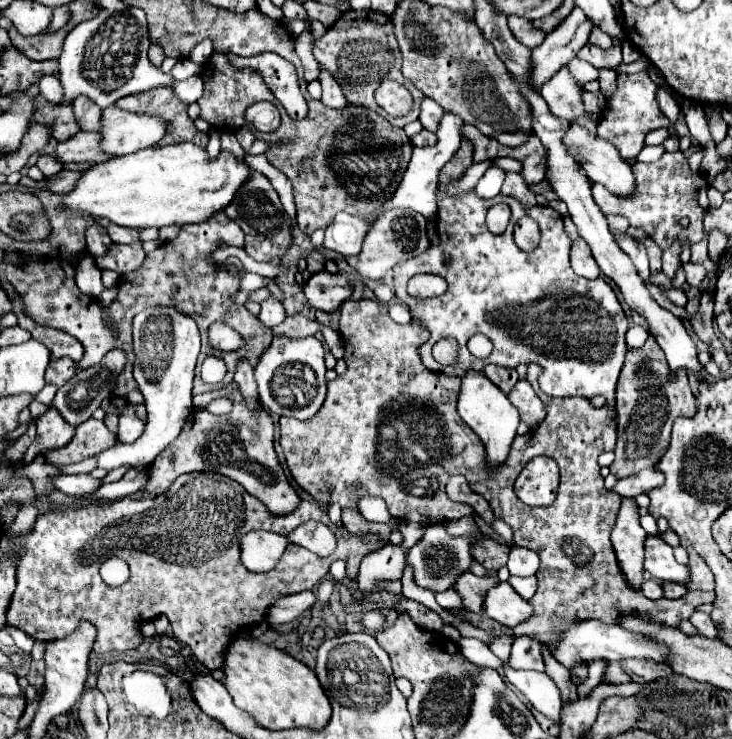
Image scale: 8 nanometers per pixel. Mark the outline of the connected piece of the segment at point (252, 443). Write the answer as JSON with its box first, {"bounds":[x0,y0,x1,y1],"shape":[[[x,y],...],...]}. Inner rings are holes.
{"bounds":[143,389,301,515],"shape":[[[239,389],[231,393],[231,401],[231,415],[211,415],[207,409],[195,411],[195,423],[187,421],[181,435],[151,465],[151,479],[143,493],[149,497],[161,495],[183,473],[219,471],[239,481],[249,493],[253,493],[253,497],[265,503],[271,515],[285,515],[287,511],[295,511],[299,507],[301,499],[295,487],[287,481],[273,449],[273,421],[269,413],[265,409],[259,411],[259,415],[251,413],[247,405],[241,403],[243,399]]]}

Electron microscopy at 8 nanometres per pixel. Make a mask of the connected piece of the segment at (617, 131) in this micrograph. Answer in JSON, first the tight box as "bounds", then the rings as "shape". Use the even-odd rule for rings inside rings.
{"bounds":[597,71,671,159],"shape":[[[641,71],[635,75],[621,73],[617,79],[617,91],[605,105],[603,119],[597,125],[597,133],[599,137],[611,141],[619,149],[623,159],[633,159],[641,153],[641,149],[645,147],[645,135],[651,129],[671,125],[671,121],[659,111],[659,105],[655,101],[655,91],[657,91],[657,85],[649,79],[647,71]]]}

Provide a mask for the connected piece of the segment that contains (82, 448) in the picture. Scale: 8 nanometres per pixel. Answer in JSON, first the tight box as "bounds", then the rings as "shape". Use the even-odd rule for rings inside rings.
{"bounds":[47,419,115,465],"shape":[[[87,419],[77,427],[75,437],[71,443],[63,449],[49,451],[47,461],[53,465],[69,465],[69,463],[79,463],[91,455],[97,455],[97,451],[105,451],[113,447],[115,435],[105,427],[103,421],[97,419]]]}

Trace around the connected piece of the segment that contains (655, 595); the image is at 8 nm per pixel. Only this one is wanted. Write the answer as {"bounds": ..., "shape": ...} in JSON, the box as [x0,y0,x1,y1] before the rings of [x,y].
{"bounds":[641,581,663,599],"shape":[[[645,581],[641,587],[641,593],[645,593],[647,599],[661,599],[663,597],[663,589],[655,581]]]}

